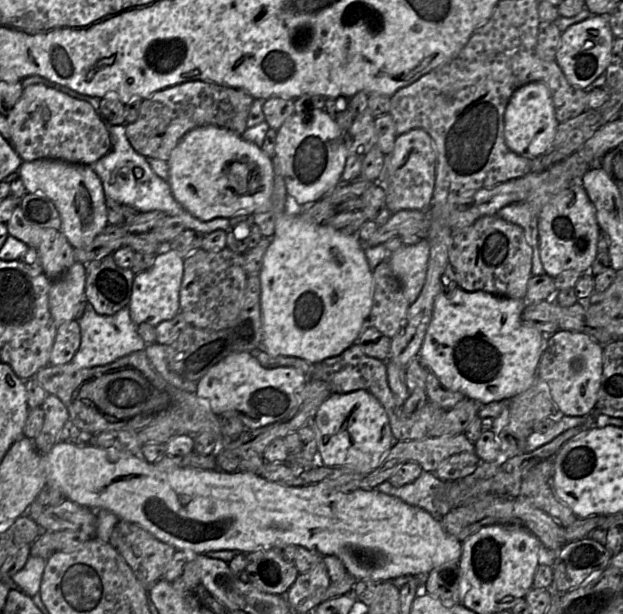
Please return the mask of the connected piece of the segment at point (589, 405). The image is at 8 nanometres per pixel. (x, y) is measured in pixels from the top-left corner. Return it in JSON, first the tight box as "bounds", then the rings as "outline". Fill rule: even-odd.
{"bounds":[537,330,603,417],"outline":[[[558,330],[547,336],[537,376],[548,384],[552,400],[560,415],[582,417],[595,410],[603,372],[602,347],[585,333]]]}

